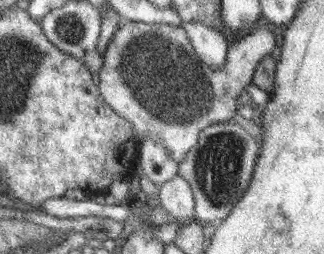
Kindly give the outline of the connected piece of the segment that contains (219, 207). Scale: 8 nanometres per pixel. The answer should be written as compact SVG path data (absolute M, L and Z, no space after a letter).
M235 120L218 122L215 125L208 126L200 134L199 144L191 150L179 163L179 172L181 178L184 178L193 191L195 201L195 219L204 224L213 225L217 228L230 213L230 210L240 200L240 196L248 187L254 169L254 162L261 149L261 139L253 138L248 130L241 127Z

